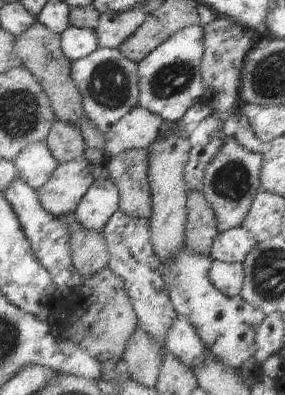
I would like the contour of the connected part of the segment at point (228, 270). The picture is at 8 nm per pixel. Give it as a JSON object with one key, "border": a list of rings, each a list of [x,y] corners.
{"border":[[[212,260],[209,281],[217,291],[229,297],[239,296],[244,282],[243,262],[227,263]]]}

